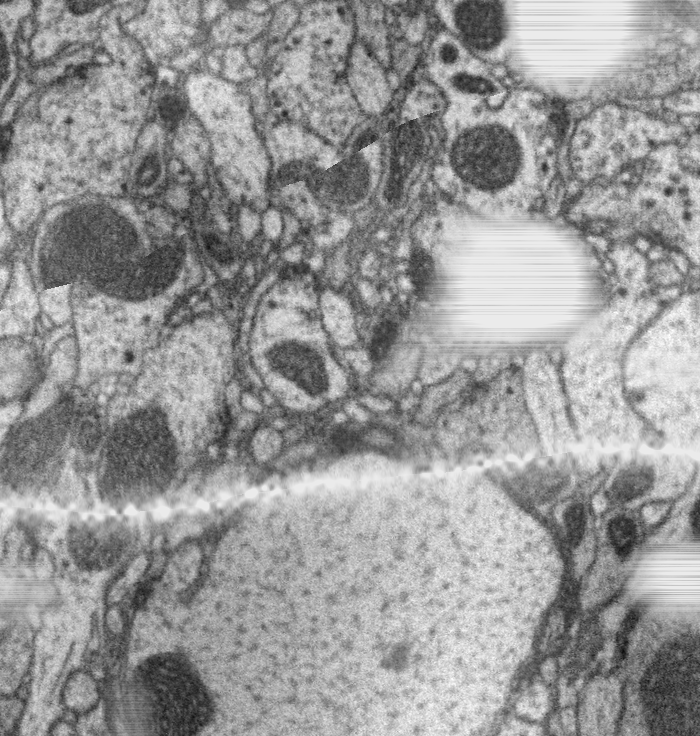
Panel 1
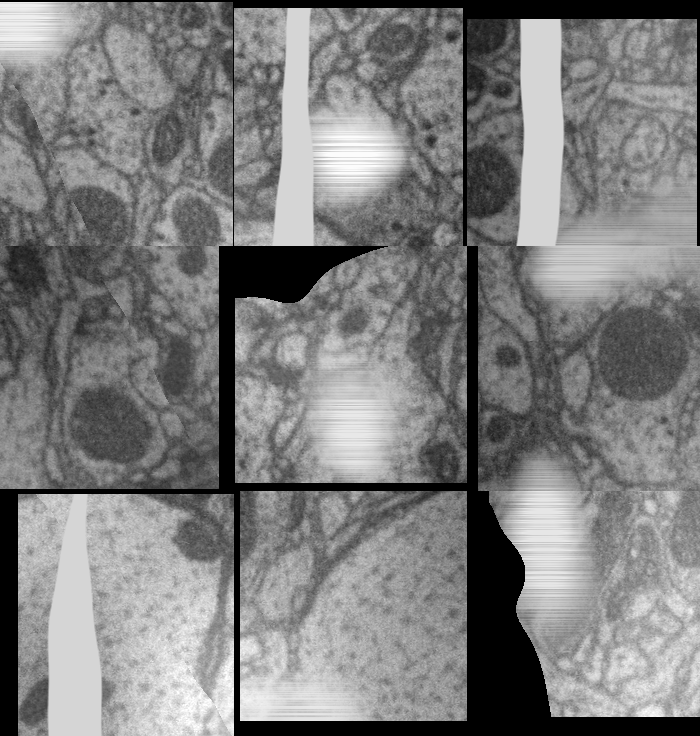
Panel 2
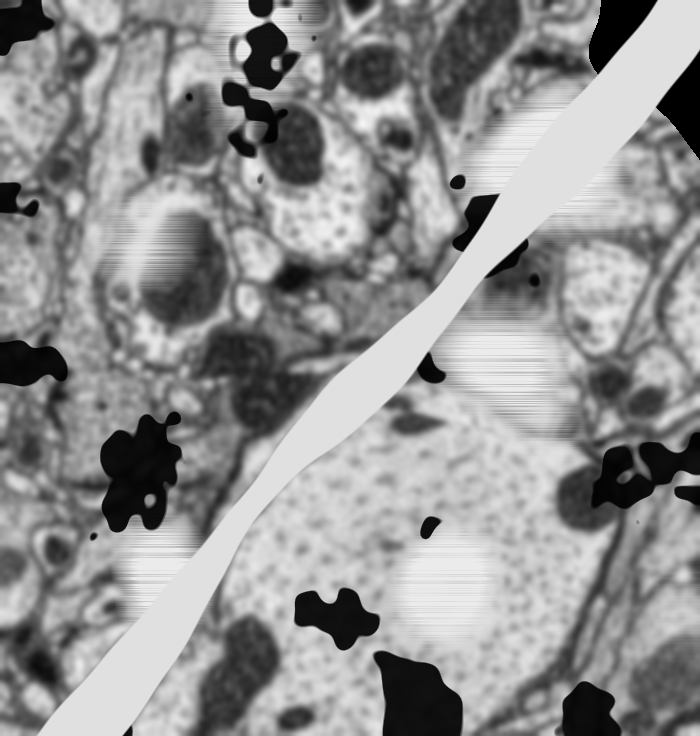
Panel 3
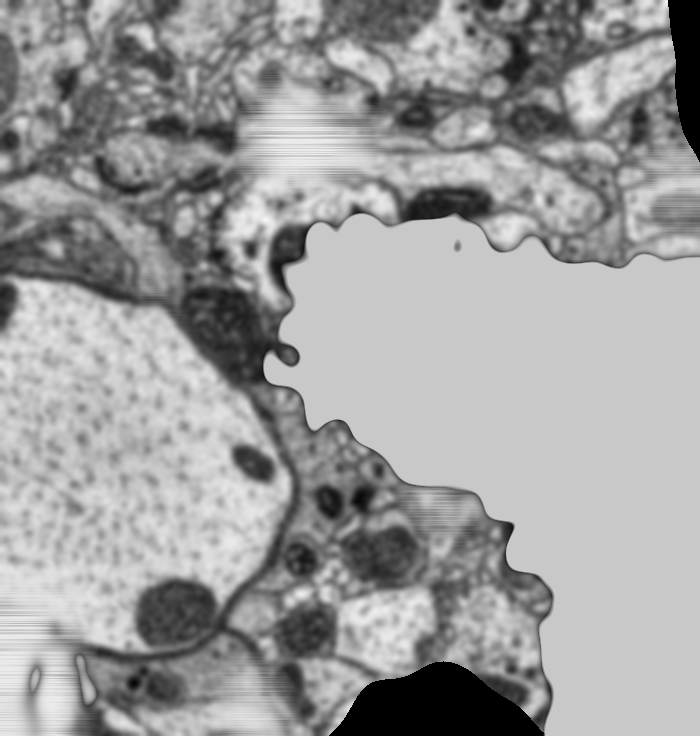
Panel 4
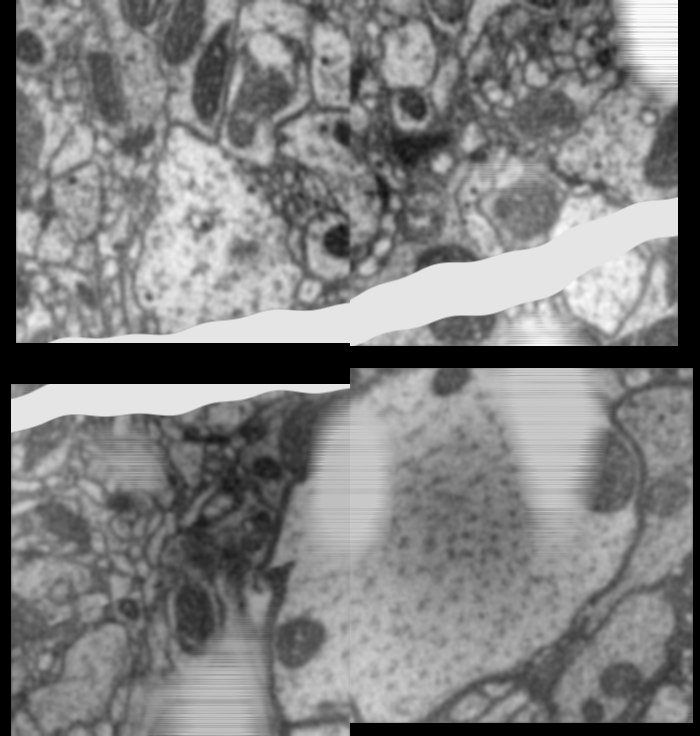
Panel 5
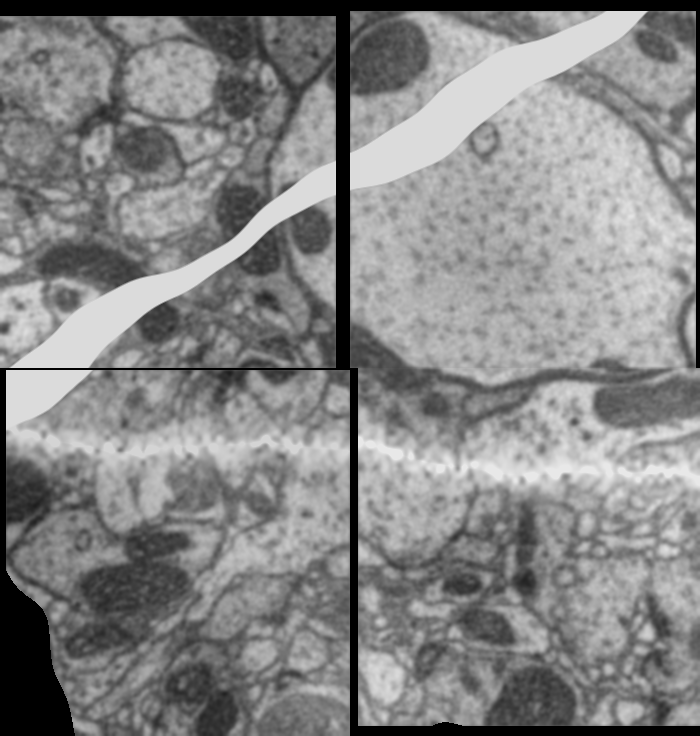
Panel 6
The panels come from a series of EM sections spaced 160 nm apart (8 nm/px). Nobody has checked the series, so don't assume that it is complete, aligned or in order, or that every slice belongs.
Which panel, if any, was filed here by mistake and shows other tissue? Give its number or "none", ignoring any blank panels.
none

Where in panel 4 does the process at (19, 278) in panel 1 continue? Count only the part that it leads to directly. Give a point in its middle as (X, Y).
(345, 54)

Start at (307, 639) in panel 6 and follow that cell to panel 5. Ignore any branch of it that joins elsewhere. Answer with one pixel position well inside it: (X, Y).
(77, 199)

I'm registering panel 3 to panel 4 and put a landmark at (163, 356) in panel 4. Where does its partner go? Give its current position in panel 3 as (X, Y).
(333, 460)

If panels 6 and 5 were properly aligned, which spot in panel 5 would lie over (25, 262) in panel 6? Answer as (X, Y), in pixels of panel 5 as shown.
(451, 57)

